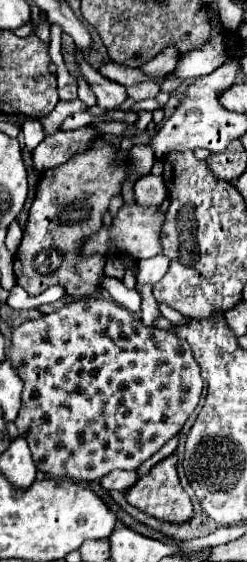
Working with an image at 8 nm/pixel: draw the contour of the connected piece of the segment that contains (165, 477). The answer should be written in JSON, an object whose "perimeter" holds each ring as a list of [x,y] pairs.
{"perimeter":[[[176,455],[166,457],[146,477],[138,479],[126,491],[126,501],[132,507],[140,509],[142,513],[146,513],[150,517],[156,517],[156,519],[162,519],[166,523],[176,523],[176,525],[178,523],[188,523],[194,517],[194,509],[192,509],[190,497],[188,497],[188,493],[180,485],[180,477],[178,477],[178,471],[176,471]]]}

